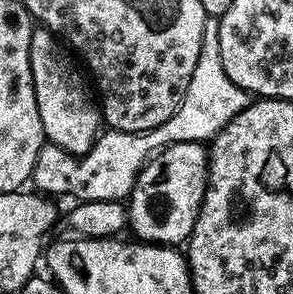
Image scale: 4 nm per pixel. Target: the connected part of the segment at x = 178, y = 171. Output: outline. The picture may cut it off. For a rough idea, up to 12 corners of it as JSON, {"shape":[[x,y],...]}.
{"shape":[[173,142],[137,173],[132,237],[180,247],[209,183],[209,152]]}

